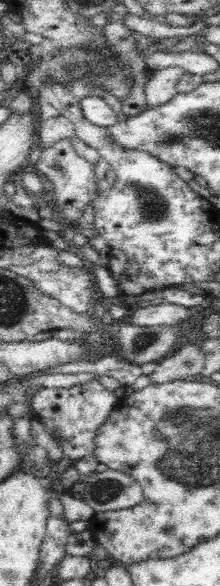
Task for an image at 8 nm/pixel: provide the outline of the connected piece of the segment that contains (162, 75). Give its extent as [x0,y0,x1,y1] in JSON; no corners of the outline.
[145,65,186,107]

